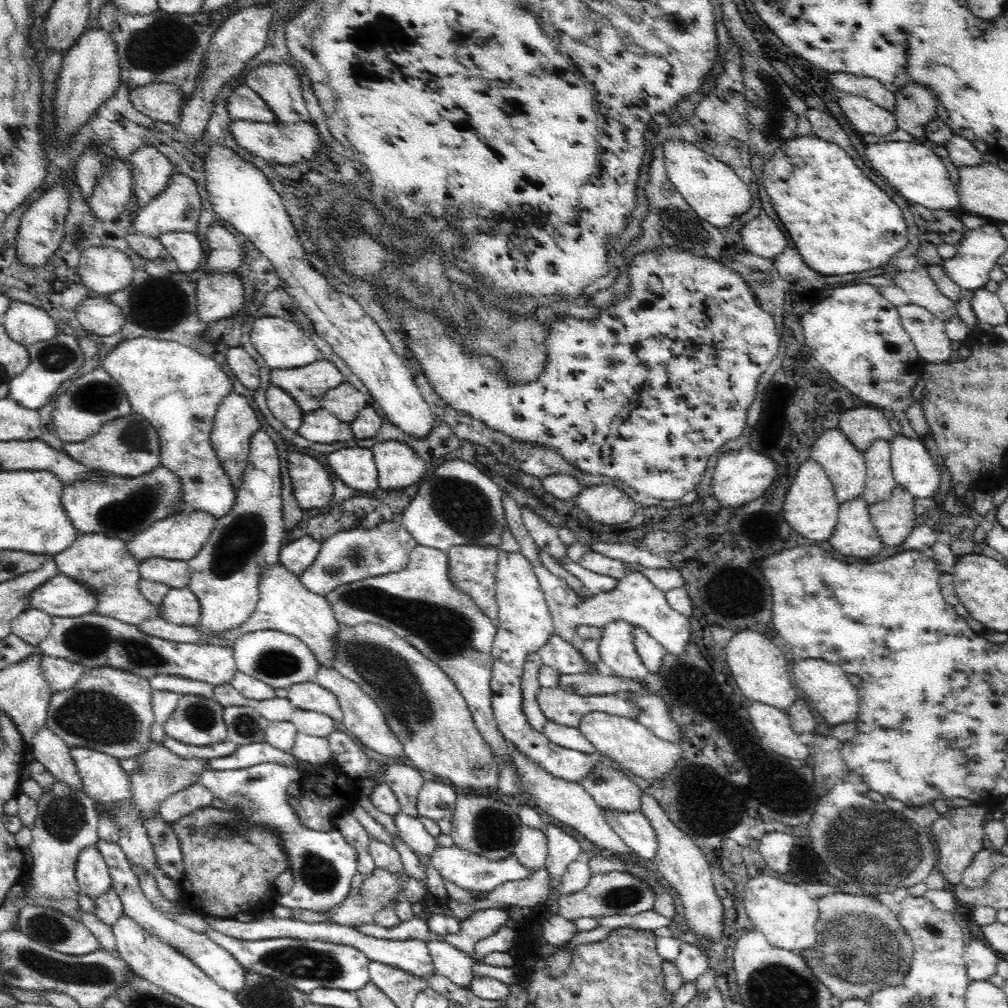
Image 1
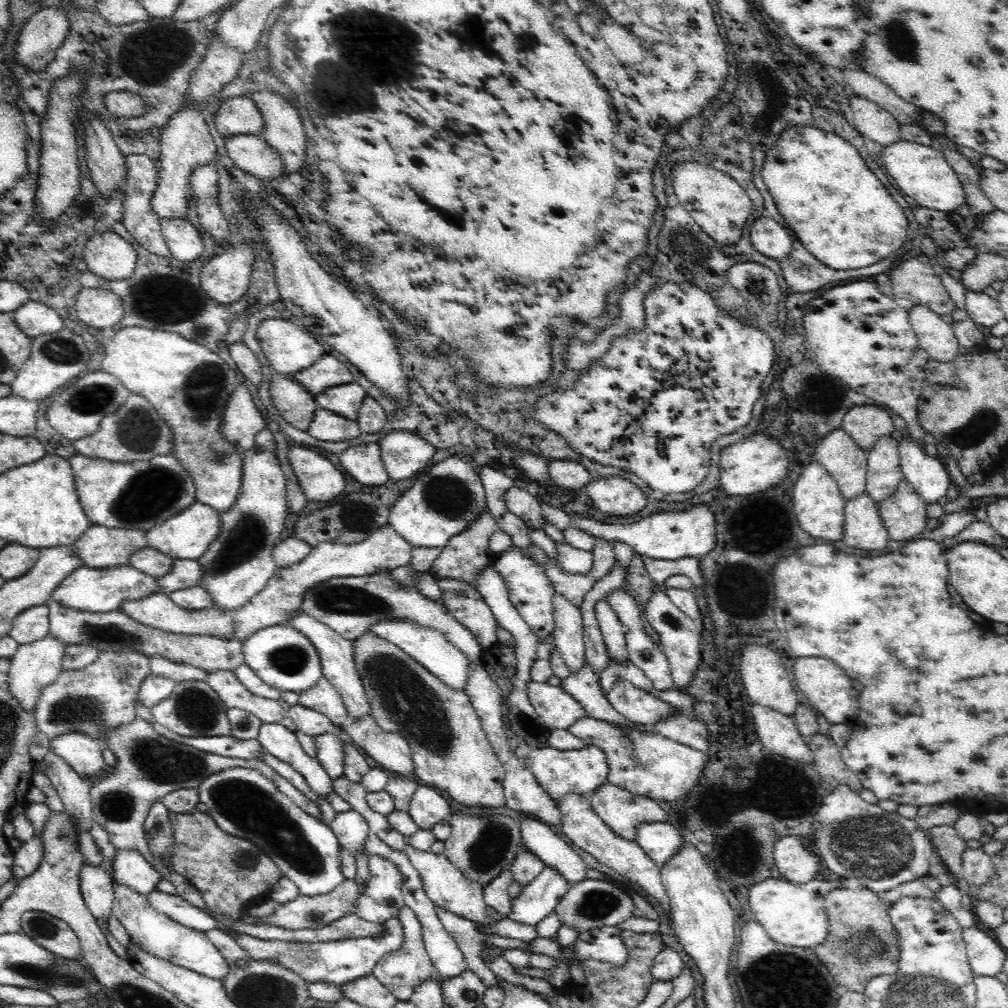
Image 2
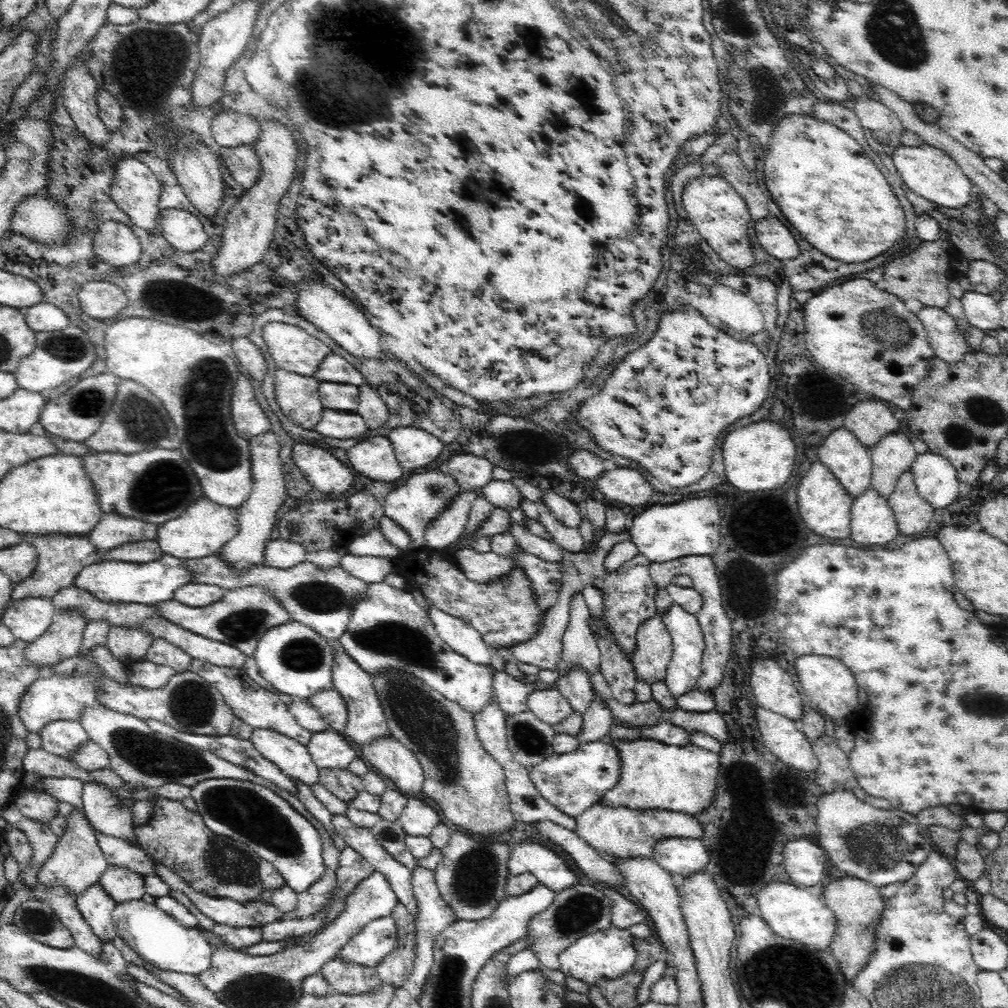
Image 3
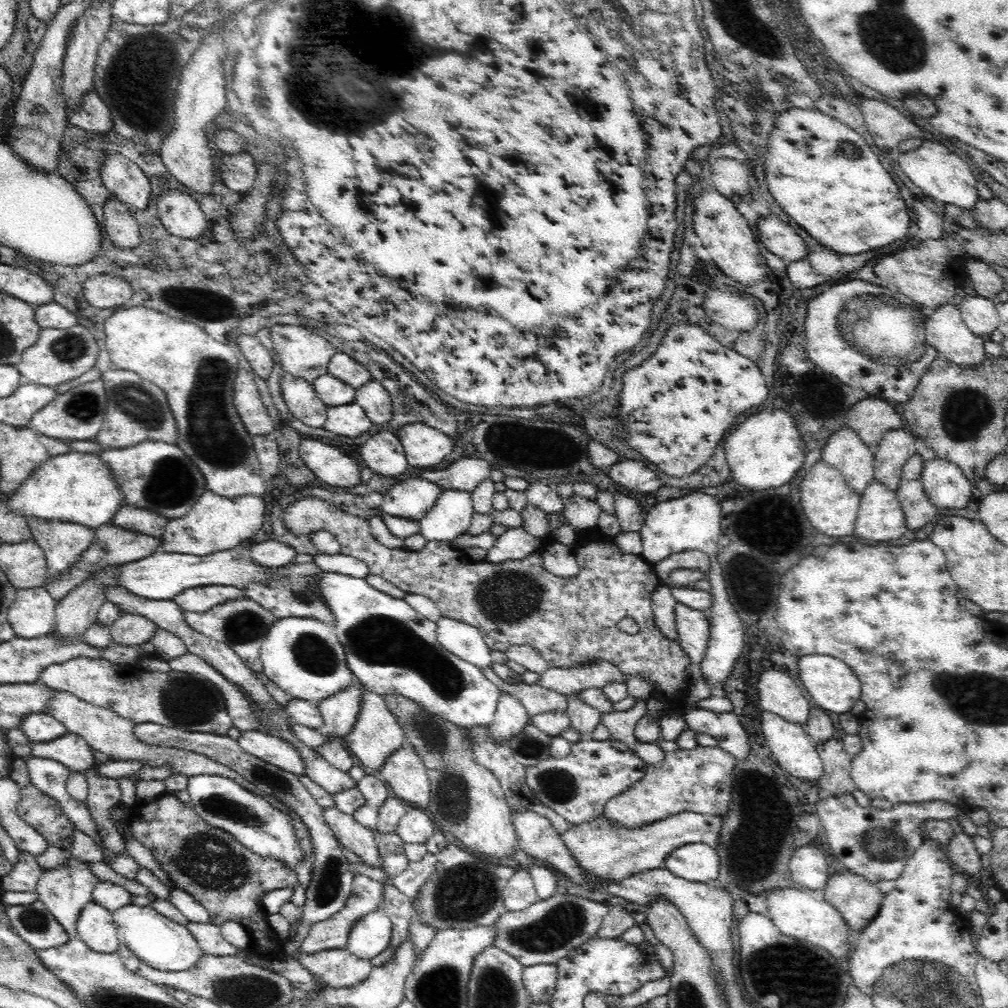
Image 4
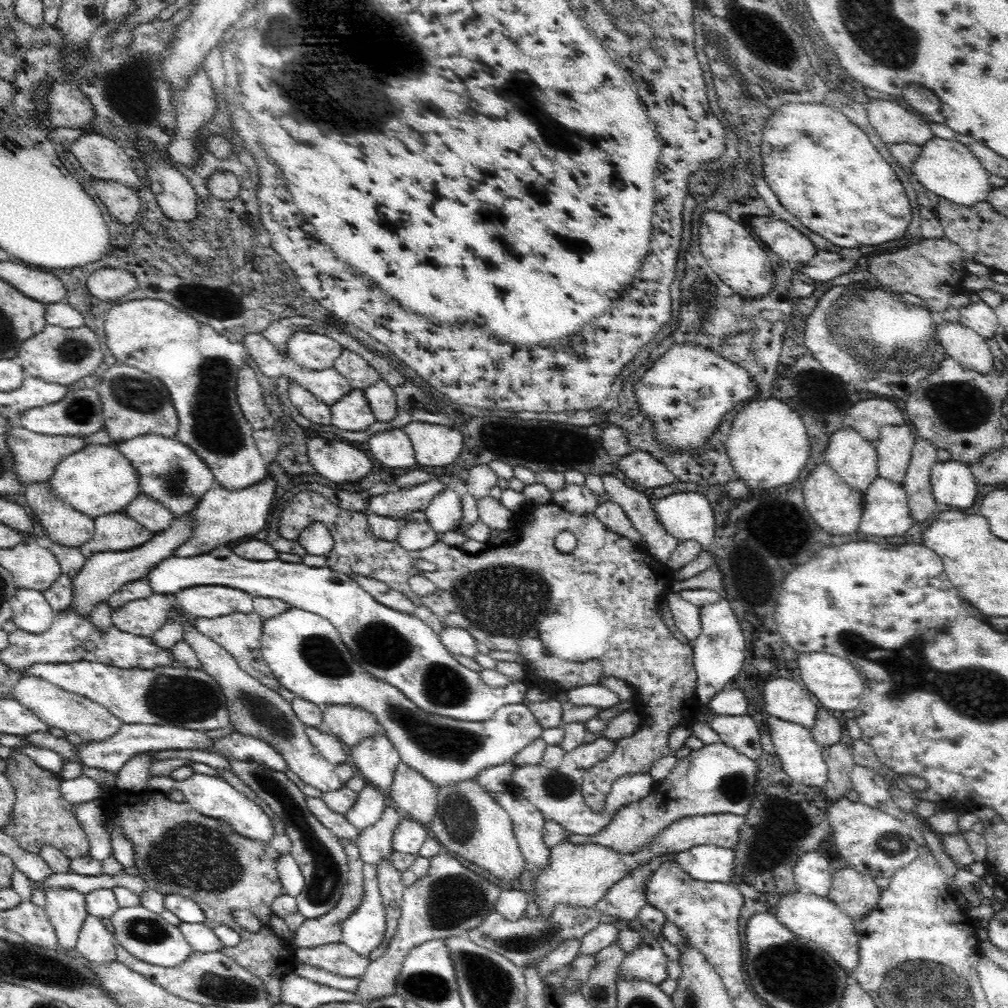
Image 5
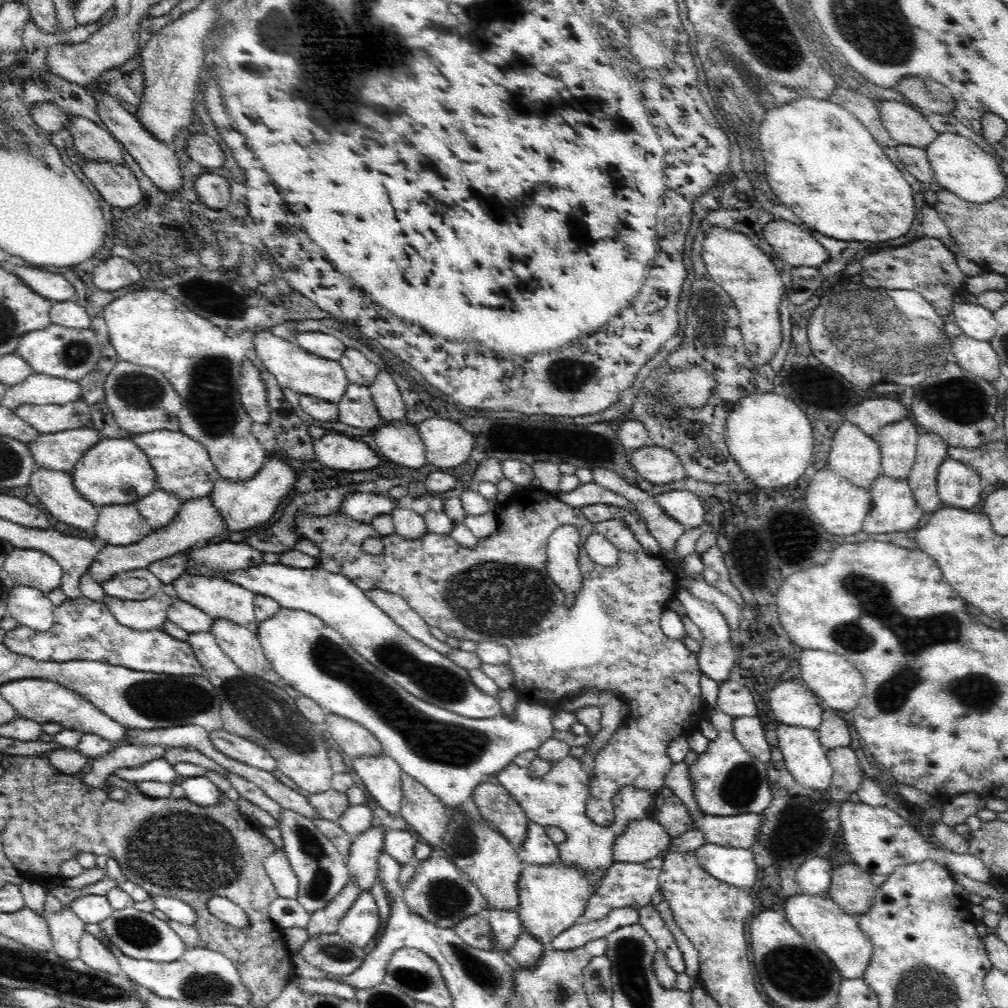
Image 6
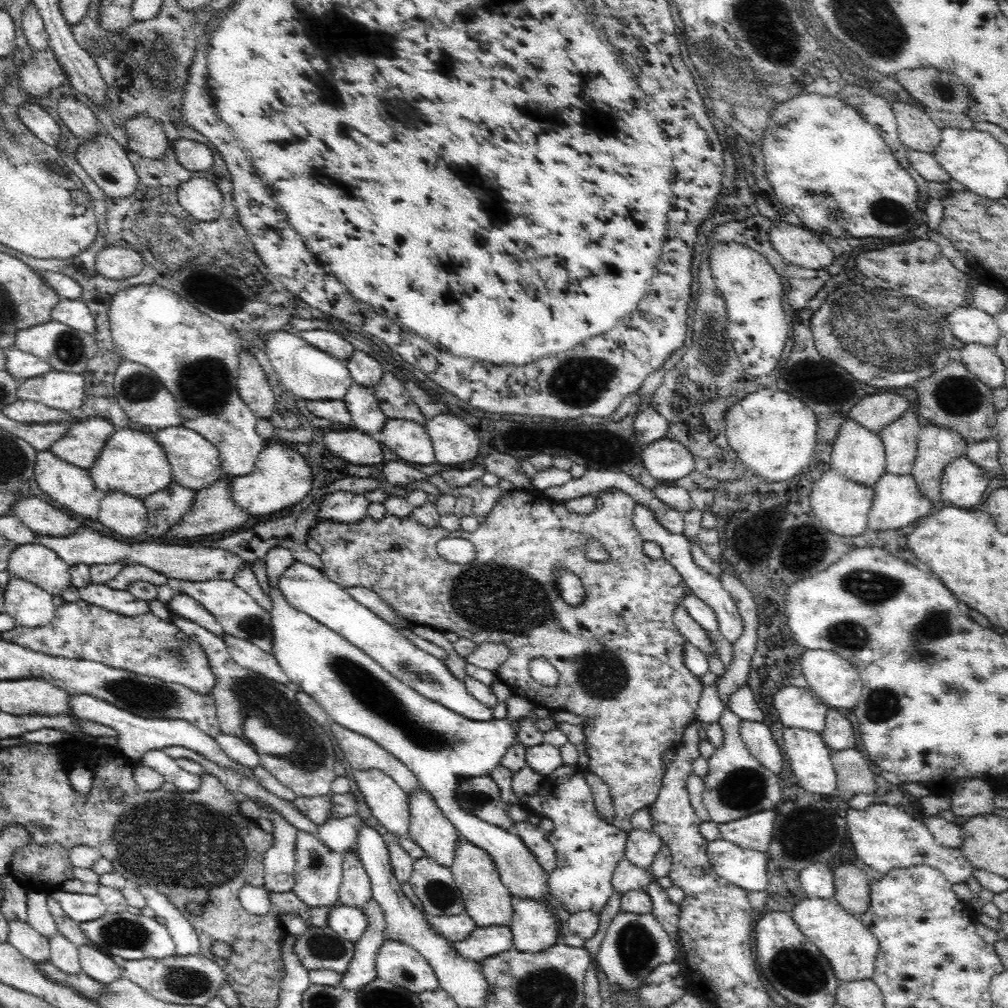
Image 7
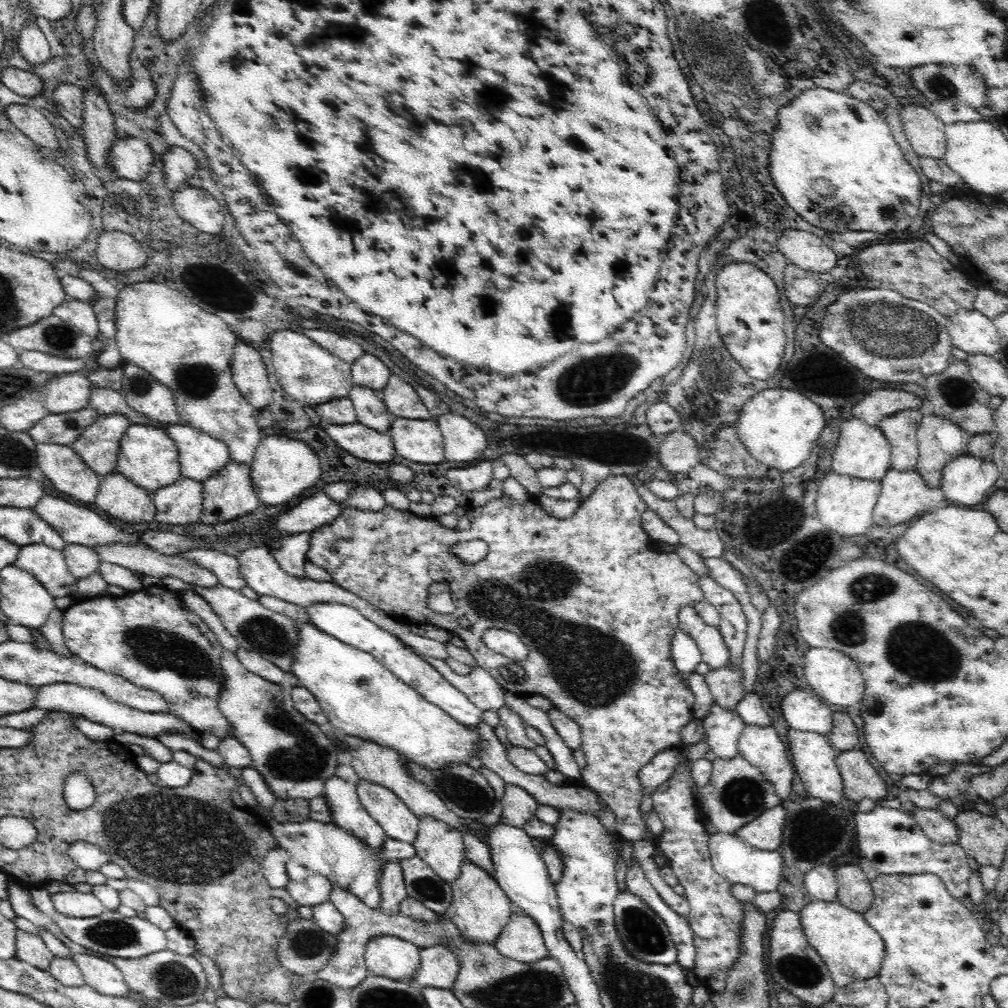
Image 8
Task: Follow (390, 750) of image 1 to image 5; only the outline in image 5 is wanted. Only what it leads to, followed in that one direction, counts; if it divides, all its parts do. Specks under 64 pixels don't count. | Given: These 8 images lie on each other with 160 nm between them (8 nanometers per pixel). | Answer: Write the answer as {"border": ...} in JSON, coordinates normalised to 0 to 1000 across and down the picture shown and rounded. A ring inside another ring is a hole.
{"border":[[[398,756],[391,767],[388,791],[401,808],[428,821],[434,807],[434,782],[417,767]]]}

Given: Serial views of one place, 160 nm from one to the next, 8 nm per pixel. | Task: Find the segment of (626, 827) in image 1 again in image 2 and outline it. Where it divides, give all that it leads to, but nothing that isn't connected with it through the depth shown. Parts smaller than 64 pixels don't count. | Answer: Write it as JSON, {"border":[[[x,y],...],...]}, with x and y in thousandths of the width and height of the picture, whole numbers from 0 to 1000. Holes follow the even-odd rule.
{"border":[[[656,815],[636,817],[630,834],[654,860],[661,859],[683,836],[665,816]]]}

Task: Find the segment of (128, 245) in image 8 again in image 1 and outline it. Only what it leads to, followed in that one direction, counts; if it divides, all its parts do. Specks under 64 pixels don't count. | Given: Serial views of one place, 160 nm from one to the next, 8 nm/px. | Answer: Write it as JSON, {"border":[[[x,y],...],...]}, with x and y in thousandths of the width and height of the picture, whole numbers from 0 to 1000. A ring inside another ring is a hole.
{"border":[[[85,294],[75,306],[75,312],[80,325],[97,333],[115,331],[123,323],[121,308],[105,294]]]}

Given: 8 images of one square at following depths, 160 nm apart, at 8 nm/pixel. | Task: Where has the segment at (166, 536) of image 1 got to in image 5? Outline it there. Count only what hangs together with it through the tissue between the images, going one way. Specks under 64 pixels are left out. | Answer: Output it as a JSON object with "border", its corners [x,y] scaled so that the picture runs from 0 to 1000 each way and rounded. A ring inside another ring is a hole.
{"border":[[[268,469],[255,480],[242,483],[239,486],[224,486],[218,479],[212,478],[210,483],[198,499],[192,504],[192,532],[178,542],[171,551],[179,554],[190,554],[197,550],[204,550],[214,542],[222,542],[241,533],[250,531],[265,524],[272,501],[272,489],[276,476],[272,476]]]}

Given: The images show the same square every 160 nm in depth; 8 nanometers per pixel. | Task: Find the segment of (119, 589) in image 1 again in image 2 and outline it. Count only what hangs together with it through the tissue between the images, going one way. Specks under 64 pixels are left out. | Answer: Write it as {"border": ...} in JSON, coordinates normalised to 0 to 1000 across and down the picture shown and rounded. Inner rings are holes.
{"border":[[[90,521],[72,540],[74,551],[82,556],[82,562],[89,563],[103,563],[103,562],[117,562],[127,560],[129,550],[146,542],[147,532],[141,526],[125,526],[107,524],[100,521]],[[388,521],[375,524],[360,537],[351,540],[331,540],[317,538],[309,543],[308,548],[294,560],[286,563],[275,563],[266,574],[265,581],[254,592],[234,605],[220,605],[218,602],[206,602],[202,605],[185,605],[176,601],[168,591],[162,588],[147,591],[135,597],[123,597],[119,604],[129,613],[157,625],[173,629],[206,631],[230,634],[241,637],[256,625],[286,619],[297,607],[302,587],[313,577],[325,573],[343,573],[344,571],[365,571],[373,565],[403,562],[408,557],[409,542]]]}

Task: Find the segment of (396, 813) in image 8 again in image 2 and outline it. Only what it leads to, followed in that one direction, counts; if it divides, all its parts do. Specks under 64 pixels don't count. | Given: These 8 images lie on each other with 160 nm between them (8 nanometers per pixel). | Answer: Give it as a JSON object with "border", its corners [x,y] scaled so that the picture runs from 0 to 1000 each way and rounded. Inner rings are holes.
{"border":[[[300,605],[286,618],[288,621],[295,623],[300,629],[303,629],[313,642],[318,655],[320,671],[327,676],[327,679],[337,689],[344,706],[344,712],[346,712],[347,715],[353,716],[359,711],[368,709],[368,696],[365,696],[356,665],[353,663],[350,636],[337,632],[337,630],[333,629],[329,624],[325,624],[325,621],[306,610],[302,610],[302,606]]]}

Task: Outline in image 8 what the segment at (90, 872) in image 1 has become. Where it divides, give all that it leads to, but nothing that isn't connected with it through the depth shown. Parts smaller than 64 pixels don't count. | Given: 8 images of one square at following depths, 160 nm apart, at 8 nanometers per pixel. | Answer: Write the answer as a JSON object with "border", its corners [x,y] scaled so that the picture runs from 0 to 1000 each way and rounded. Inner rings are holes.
{"border":[[[72,941],[72,954],[77,958],[85,977],[102,988],[123,989],[129,980],[119,962],[103,949]]]}

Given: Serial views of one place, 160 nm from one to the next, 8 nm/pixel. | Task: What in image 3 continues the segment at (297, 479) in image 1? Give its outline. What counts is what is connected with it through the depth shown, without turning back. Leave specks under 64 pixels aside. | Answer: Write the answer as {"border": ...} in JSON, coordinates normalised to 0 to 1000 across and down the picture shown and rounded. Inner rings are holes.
{"border":[[[294,439],[291,454],[312,486],[337,491],[351,478],[351,472],[343,461],[315,442]]]}

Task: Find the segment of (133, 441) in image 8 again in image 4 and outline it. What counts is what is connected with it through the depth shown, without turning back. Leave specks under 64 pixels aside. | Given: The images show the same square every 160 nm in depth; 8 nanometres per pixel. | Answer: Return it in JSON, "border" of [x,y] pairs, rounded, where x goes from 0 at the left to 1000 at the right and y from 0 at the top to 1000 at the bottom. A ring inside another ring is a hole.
{"border":[[[74,447],[50,454],[44,461],[36,466],[36,470],[20,482],[16,490],[8,491],[10,495],[5,496],[7,503],[16,511],[22,511],[27,515],[36,513],[38,515],[73,518],[95,526],[103,520],[108,520],[116,510],[117,505],[123,502],[123,487],[119,480],[115,479],[115,472],[105,463],[101,452],[90,449],[77,449]]]}

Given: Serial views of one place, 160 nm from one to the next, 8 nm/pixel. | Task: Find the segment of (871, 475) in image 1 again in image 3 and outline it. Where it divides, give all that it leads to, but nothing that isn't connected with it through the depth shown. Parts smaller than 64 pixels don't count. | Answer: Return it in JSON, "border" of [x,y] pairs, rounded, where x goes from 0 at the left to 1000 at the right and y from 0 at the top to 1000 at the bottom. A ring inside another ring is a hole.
{"border":[[[883,430],[877,432],[867,442],[862,443],[862,452],[865,460],[864,482],[881,495],[889,485],[893,472],[905,463],[910,454],[906,438],[897,430]]]}

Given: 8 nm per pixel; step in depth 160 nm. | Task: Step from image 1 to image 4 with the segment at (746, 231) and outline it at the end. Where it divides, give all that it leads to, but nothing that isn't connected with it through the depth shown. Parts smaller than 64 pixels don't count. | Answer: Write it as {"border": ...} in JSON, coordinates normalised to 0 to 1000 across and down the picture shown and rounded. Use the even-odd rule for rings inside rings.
{"border":[[[770,213],[754,215],[750,226],[750,236],[780,262],[795,259],[802,252],[796,235]]]}

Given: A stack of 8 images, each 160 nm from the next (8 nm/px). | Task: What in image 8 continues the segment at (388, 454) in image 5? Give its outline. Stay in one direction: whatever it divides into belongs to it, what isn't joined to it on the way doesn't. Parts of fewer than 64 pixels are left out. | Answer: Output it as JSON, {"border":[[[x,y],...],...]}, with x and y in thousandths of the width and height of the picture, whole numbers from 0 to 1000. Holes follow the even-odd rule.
{"border":[[[391,414],[386,430],[393,451],[413,460],[441,458],[440,432],[432,415],[409,416]]]}

